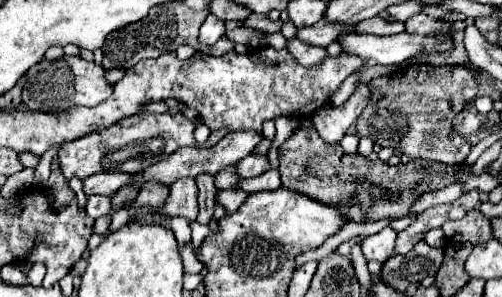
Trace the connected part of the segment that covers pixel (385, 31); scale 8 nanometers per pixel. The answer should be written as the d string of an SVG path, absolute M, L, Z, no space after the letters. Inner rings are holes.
M371 17L371 19L365 19L363 23L357 25L357 29L361 33L373 33L373 35L391 35L391 33L401 33L405 31L405 23L401 21L393 21L393 23L387 23L385 19L381 17Z

